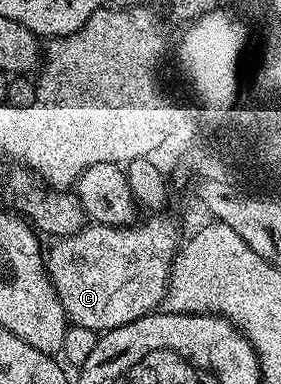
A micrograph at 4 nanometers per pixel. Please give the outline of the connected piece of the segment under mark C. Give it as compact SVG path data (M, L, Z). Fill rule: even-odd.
M152 214L145 224L117 226L89 223L78 234L61 236L46 252L48 277L64 307L64 314L75 327L88 328L97 334L149 315L165 303L172 278L172 260L182 243L180 228L168 216Z

